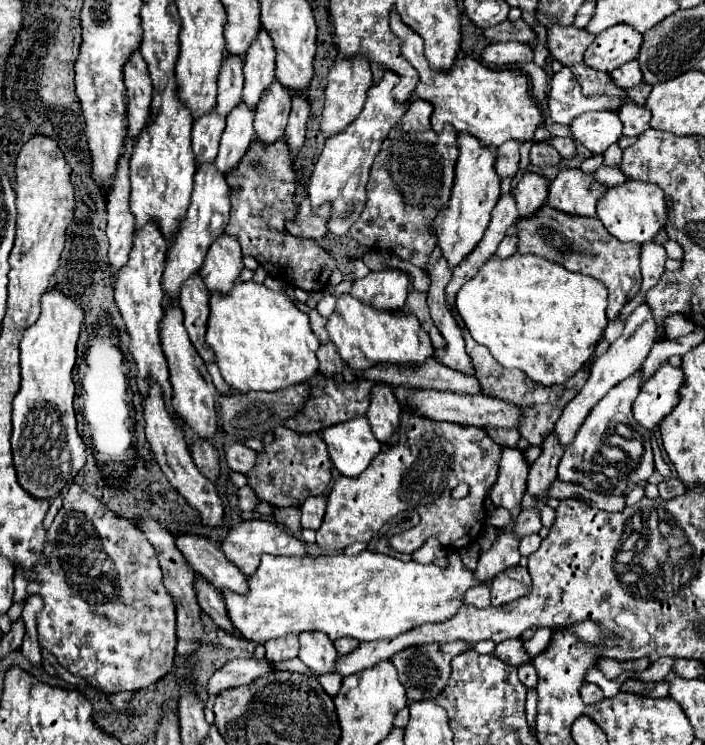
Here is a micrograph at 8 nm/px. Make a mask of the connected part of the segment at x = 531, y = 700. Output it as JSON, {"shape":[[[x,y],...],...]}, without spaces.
{"shape":[[[531,688],[531,690],[527,690],[527,722],[529,722],[529,726],[531,728],[535,728],[535,716],[537,716],[537,692],[535,692],[535,688]]]}

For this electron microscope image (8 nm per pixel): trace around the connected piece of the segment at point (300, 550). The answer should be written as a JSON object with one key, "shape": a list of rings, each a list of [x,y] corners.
{"shape":[[[245,520],[231,528],[229,536],[223,540],[221,550],[225,556],[247,576],[251,578],[253,572],[259,568],[261,554],[273,554],[273,556],[307,556],[307,546],[303,540],[291,536],[283,526],[269,522],[269,520]]]}

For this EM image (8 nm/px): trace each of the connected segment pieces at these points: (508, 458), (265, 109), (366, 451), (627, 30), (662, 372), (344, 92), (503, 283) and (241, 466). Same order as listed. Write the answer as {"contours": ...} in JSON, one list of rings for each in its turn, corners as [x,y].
{"contours":[[[[503,446],[499,460],[499,476],[491,488],[489,498],[495,506],[509,508],[513,518],[517,518],[517,514],[521,512],[519,502],[525,492],[527,472],[529,472],[529,464],[525,462],[521,450]]],[[[273,82],[255,108],[255,138],[263,144],[273,144],[275,140],[283,138],[289,110],[291,96],[279,82]]],[[[357,416],[355,420],[347,420],[347,424],[325,428],[321,436],[329,448],[335,468],[345,476],[359,476],[381,450],[367,416]]],[[[615,24],[595,38],[585,52],[585,62],[601,72],[613,72],[621,64],[635,60],[643,36],[629,24]]],[[[663,362],[657,372],[641,386],[637,400],[633,402],[635,420],[645,428],[655,428],[675,408],[679,400],[679,388],[683,384],[681,368]]],[[[341,56],[335,60],[335,64],[329,70],[327,78],[327,90],[325,90],[325,108],[323,108],[323,118],[321,118],[321,130],[325,136],[337,134],[347,124],[355,120],[355,116],[361,112],[365,104],[367,90],[373,84],[373,74],[371,74],[371,64],[365,56]]],[[[513,254],[505,260],[491,256],[475,278],[465,282],[457,292],[457,310],[469,328],[471,336],[485,346],[493,358],[505,368],[519,368],[531,380],[553,386],[563,384],[593,354],[595,346],[601,342],[601,336],[607,326],[607,288],[603,282],[565,270],[559,264],[553,264],[535,254]]],[[[245,444],[225,446],[225,458],[227,458],[227,464],[233,472],[247,474],[251,468],[255,468],[257,456],[259,456],[259,452],[255,452],[253,448],[247,448]]]]}

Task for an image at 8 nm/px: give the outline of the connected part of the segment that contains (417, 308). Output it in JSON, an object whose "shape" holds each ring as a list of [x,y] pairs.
{"shape":[[[413,290],[407,296],[405,308],[407,308],[407,312],[413,312],[419,318],[423,330],[429,334],[429,338],[433,342],[433,348],[443,348],[443,336],[439,336],[439,330],[435,328],[435,324],[431,324],[431,316],[427,312],[427,294]]]}

